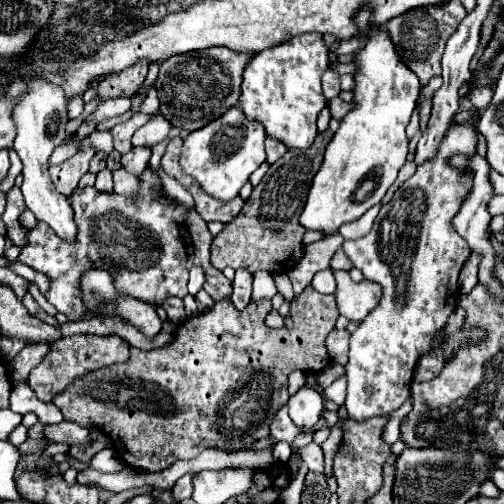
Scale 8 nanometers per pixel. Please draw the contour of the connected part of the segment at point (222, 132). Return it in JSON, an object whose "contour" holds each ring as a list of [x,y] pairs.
{"contour":[[[232,107],[222,115],[222,119],[216,119],[198,131],[192,131],[184,139],[180,165],[210,197],[218,201],[230,201],[238,195],[248,177],[264,163],[264,139],[264,127],[260,123],[250,123],[238,107]]]}

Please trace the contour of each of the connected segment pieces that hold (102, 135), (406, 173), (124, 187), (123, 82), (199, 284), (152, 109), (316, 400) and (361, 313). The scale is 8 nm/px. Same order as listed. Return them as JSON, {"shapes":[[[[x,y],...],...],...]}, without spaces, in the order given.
{"shapes":[[[[94,131],[82,141],[82,147],[86,147],[86,145],[94,145],[98,151],[104,151],[108,155],[114,149],[112,147],[112,133],[110,131]]],[[[408,161],[402,169],[400,169],[400,173],[398,173],[398,177],[396,177],[396,181],[394,181],[394,185],[388,189],[388,193],[384,195],[384,199],[382,199],[382,203],[388,203],[390,201],[390,197],[394,195],[394,191],[406,181],[406,179],[410,179],[412,175],[414,175],[414,171],[416,171],[416,163],[414,161]]],[[[124,167],[114,169],[112,179],[114,179],[114,191],[120,195],[134,195],[138,191],[138,179]]],[[[140,61],[128,69],[124,69],[118,75],[108,75],[96,89],[96,97],[100,101],[106,99],[116,99],[116,97],[132,97],[138,87],[142,85],[142,81],[146,79],[146,71],[148,71],[148,63]]],[[[197,266],[196,269],[190,269],[188,293],[195,296],[202,289],[204,281],[205,275],[202,267]]],[[[154,89],[146,95],[140,111],[142,111],[144,115],[156,115],[156,113],[158,113],[158,97],[156,97],[156,91],[154,91]]],[[[302,387],[294,397],[288,399],[288,407],[290,407],[290,419],[294,421],[296,427],[300,429],[312,427],[320,419],[322,397],[314,389]]],[[[336,271],[334,277],[338,283],[334,291],[338,313],[352,323],[360,323],[378,305],[382,295],[380,285],[366,279],[362,283],[354,283],[344,271]]]]}

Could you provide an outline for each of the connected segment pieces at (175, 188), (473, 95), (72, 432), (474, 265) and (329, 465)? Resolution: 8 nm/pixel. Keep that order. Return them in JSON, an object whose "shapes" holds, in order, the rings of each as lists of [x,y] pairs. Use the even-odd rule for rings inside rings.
{"shapes":[[[[162,167],[158,169],[158,173],[160,173],[160,179],[162,179],[162,185],[164,185],[164,189],[174,197],[174,199],[180,199],[186,207],[190,207],[190,209],[194,209],[194,199],[192,199],[192,195],[176,181],[176,179],[172,179],[172,177],[168,177],[164,171],[162,171]]],[[[476,85],[476,87],[472,87],[468,91],[466,99],[470,99],[470,103],[474,107],[478,107],[478,109],[486,109],[490,105],[490,101],[492,101],[492,89],[486,87],[486,85]]],[[[60,421],[56,425],[44,425],[42,435],[48,441],[62,441],[62,443],[68,443],[68,445],[90,443],[88,429],[84,429],[84,427],[80,427],[78,423],[72,423],[72,421]]],[[[472,253],[464,264],[458,279],[461,294],[468,294],[478,283],[478,266],[481,256]]],[[[342,422],[336,423],[331,427],[330,436],[326,441],[324,441],[320,446],[324,453],[324,461],[325,461],[325,475],[330,476],[333,474],[333,460],[335,452],[338,448],[338,444],[342,439],[343,431],[342,431]]]]}

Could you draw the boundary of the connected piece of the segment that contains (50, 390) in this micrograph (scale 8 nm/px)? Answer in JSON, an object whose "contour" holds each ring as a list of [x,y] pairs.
{"contour":[[[72,335],[72,337],[62,337],[54,343],[50,343],[50,353],[40,361],[38,367],[30,371],[28,385],[36,393],[40,401],[52,401],[56,393],[60,393],[68,383],[72,383],[76,377],[86,375],[88,371],[96,371],[100,367],[110,367],[114,363],[126,363],[130,357],[130,345],[120,339],[118,335],[106,335],[106,337],[96,337],[96,335]]]}

